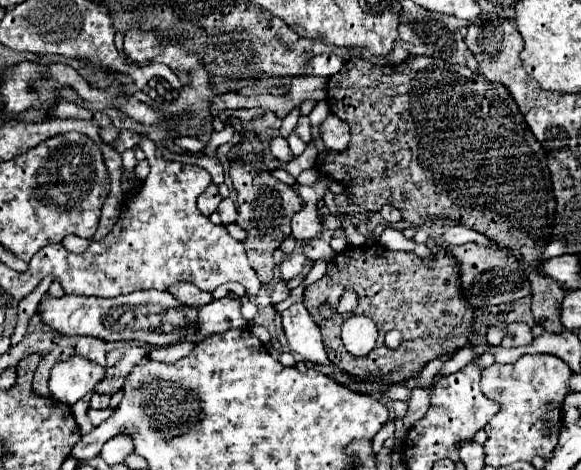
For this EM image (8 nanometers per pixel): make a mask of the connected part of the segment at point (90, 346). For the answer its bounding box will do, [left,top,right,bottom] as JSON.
[76,337,106,367]

